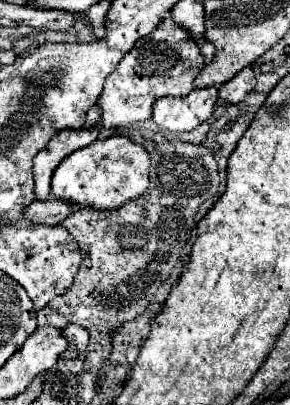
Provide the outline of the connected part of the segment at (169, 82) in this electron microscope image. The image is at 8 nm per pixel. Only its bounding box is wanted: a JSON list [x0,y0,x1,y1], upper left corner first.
[97,17,205,129]

